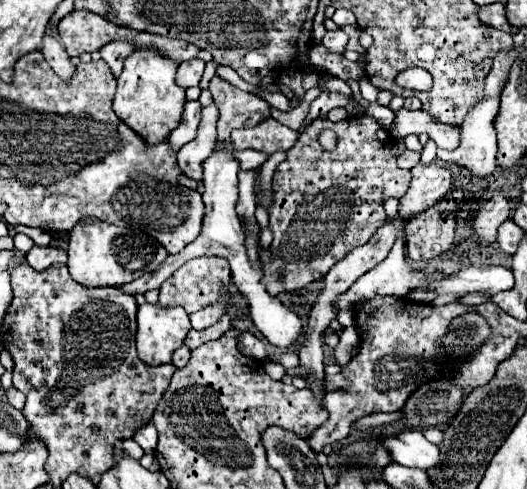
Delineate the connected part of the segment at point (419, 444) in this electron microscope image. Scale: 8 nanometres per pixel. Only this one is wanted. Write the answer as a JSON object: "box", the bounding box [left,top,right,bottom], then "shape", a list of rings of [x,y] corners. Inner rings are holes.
{"box":[389,431,441,469],"shape":[[[403,431],[399,437],[389,439],[389,449],[393,451],[393,461],[405,467],[431,469],[441,463],[439,447],[429,443],[421,431]]]}

